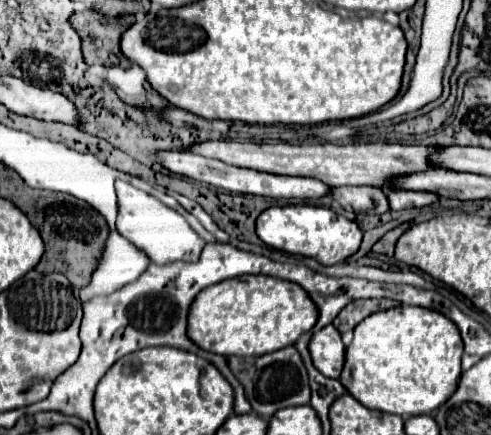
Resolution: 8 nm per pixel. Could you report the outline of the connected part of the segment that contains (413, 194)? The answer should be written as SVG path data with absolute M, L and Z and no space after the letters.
M398 190L398 192L386 192L390 200L392 210L404 210L404 208L422 208L428 204L434 204L440 200L440 196L434 192L422 192L422 190Z

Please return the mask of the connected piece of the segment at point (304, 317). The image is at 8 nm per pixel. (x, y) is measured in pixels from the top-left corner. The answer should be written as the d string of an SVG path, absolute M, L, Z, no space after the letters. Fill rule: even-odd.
M238 276L230 280L222 280L214 286L208 286L196 296L194 304L190 306L190 320L188 332L190 338L204 350L222 354L222 356L264 356L266 352L276 352L278 348L286 348L296 344L296 340L314 328L318 322L318 308L308 296L308 292L288 280L274 278L274 276Z

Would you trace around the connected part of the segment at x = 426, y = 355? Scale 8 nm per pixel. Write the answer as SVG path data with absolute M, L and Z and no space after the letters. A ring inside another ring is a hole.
M396 306L376 312L354 328L340 376L344 388L366 408L398 416L432 414L458 386L462 336L452 320L420 306Z

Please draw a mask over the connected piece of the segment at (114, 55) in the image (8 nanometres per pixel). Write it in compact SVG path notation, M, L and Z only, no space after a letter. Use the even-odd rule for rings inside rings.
M86 10L82 14L74 14L72 18L72 26L78 30L80 38L82 38L82 52L84 52L84 60L86 64L104 64L104 66L118 66L118 54L120 52L120 34L130 28L130 24L134 22L132 18L112 18L108 20L108 24L112 22L112 28L106 28L106 30L100 30L100 14L98 12L92 12L92 10Z

